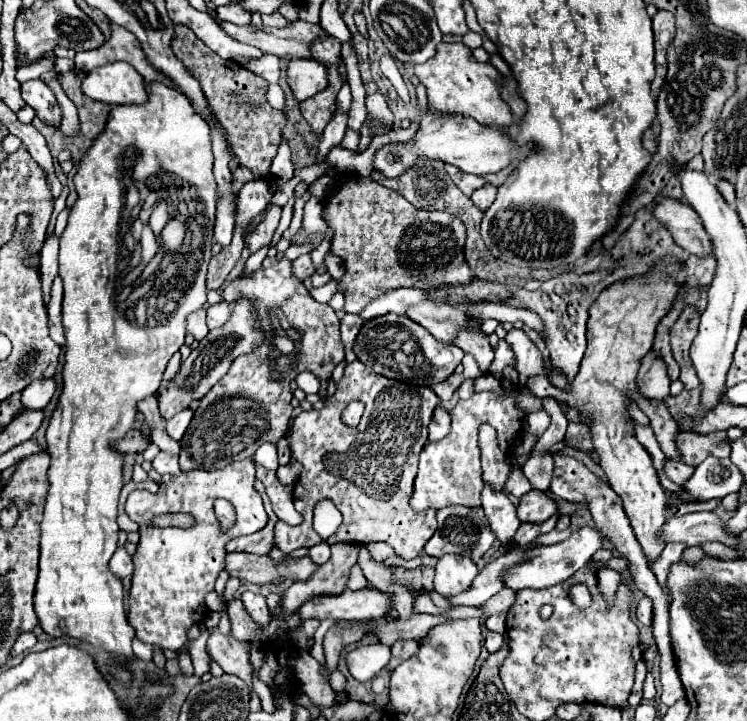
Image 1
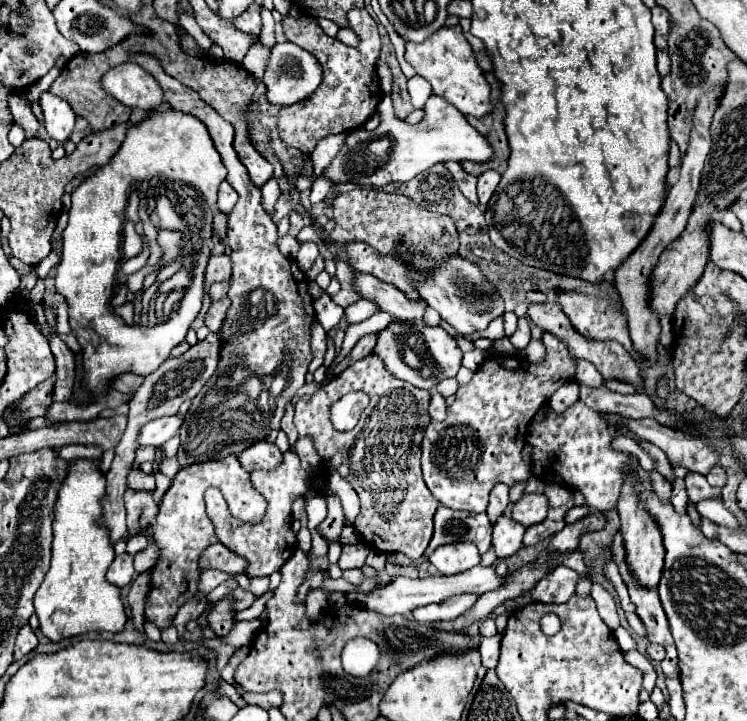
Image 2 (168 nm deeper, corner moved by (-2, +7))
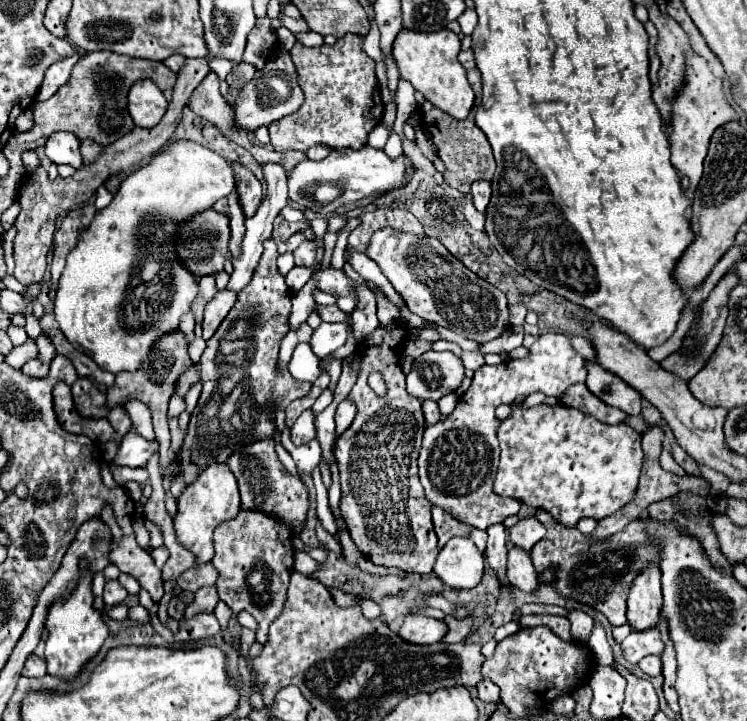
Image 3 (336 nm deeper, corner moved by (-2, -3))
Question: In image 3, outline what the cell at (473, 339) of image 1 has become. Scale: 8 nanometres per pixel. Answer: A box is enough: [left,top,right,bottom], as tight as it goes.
[365,227,509,343]

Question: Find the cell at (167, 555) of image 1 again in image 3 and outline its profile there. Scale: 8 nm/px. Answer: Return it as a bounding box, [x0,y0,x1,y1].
[173,463,239,565]

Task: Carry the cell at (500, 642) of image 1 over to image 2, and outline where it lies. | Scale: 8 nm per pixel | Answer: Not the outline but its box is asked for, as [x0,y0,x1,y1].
[479,633,501,669]

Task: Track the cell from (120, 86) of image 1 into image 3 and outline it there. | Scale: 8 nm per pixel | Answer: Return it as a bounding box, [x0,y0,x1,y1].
[129,79,167,127]

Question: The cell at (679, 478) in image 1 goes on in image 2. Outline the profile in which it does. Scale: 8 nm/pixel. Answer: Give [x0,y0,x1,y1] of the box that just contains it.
[685,471,719,503]

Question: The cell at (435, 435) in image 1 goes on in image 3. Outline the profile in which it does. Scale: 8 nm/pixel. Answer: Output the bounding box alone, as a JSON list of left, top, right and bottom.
[423,401,441,425]

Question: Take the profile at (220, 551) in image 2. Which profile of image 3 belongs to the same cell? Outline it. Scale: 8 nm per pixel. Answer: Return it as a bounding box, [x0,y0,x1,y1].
[177,563,219,593]

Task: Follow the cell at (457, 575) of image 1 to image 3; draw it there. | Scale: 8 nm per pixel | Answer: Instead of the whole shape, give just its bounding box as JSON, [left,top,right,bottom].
[435,537,483,589]

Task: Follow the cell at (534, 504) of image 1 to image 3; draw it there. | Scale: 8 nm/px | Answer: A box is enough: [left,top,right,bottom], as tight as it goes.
[509,517,545,551]

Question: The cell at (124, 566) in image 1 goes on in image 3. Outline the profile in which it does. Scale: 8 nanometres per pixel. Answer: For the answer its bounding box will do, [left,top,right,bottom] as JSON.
[103,581,127,607]

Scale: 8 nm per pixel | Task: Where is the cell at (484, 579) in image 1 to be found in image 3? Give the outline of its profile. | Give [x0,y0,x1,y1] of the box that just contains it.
[397,615,447,645]

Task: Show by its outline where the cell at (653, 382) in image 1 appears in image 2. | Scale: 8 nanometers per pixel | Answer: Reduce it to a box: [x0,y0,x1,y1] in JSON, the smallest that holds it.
[615,91,721,367]

